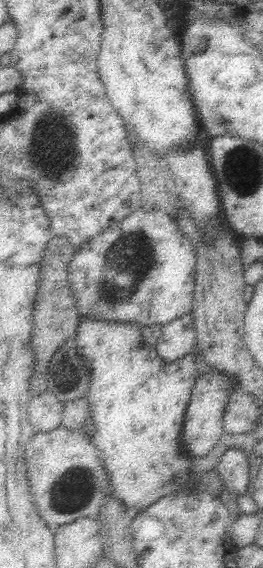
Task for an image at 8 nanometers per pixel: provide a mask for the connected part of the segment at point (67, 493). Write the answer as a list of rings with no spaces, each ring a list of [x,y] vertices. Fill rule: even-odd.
[[[64,425],[53,431],[36,434],[25,448],[25,468],[32,501],[41,520],[52,530],[78,518],[96,518],[105,497],[111,492],[104,464],[100,462],[98,450],[88,450],[90,438],[82,430],[66,430]]]

